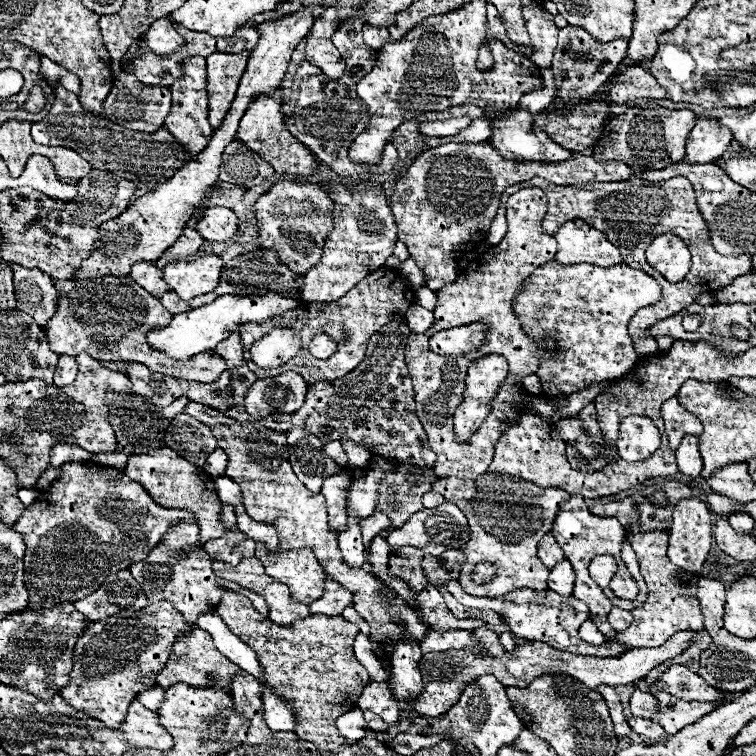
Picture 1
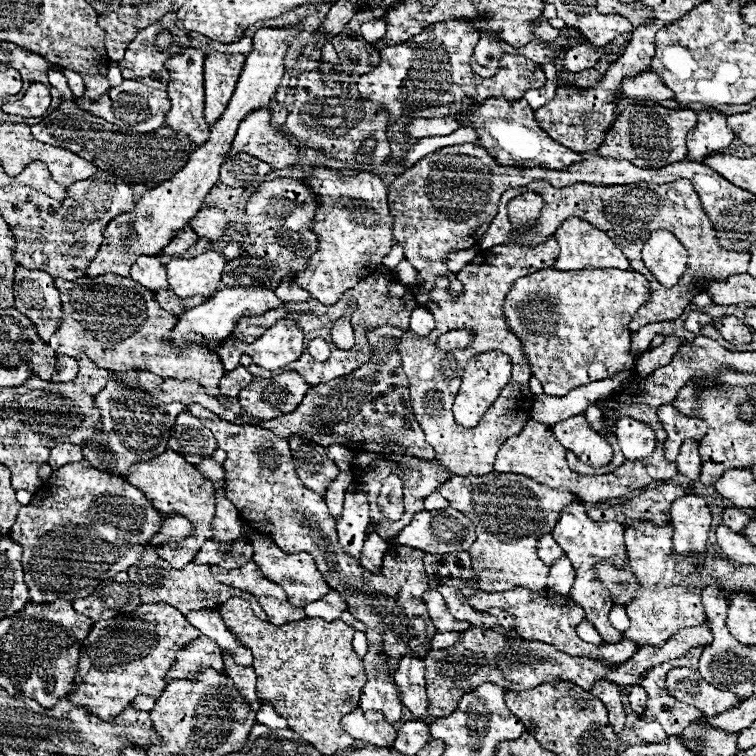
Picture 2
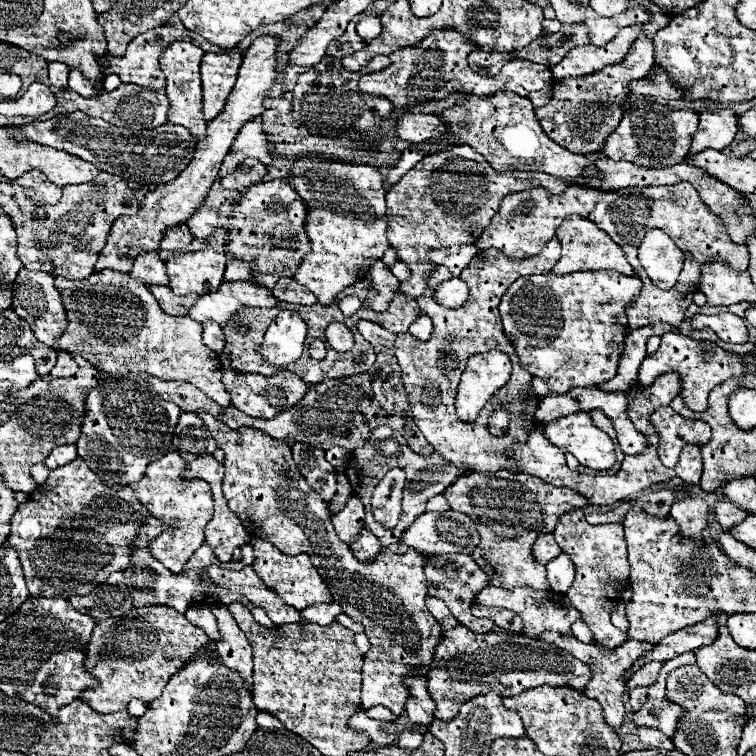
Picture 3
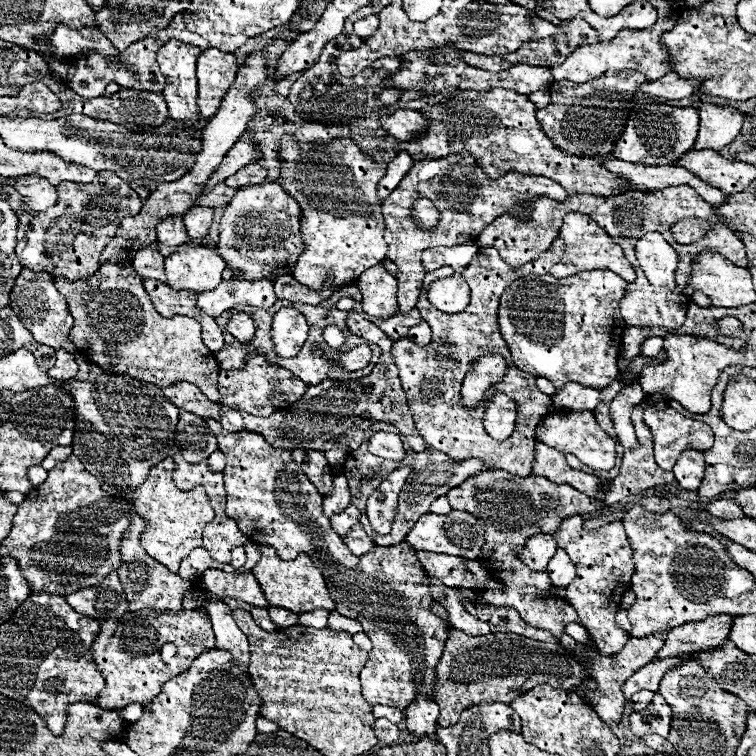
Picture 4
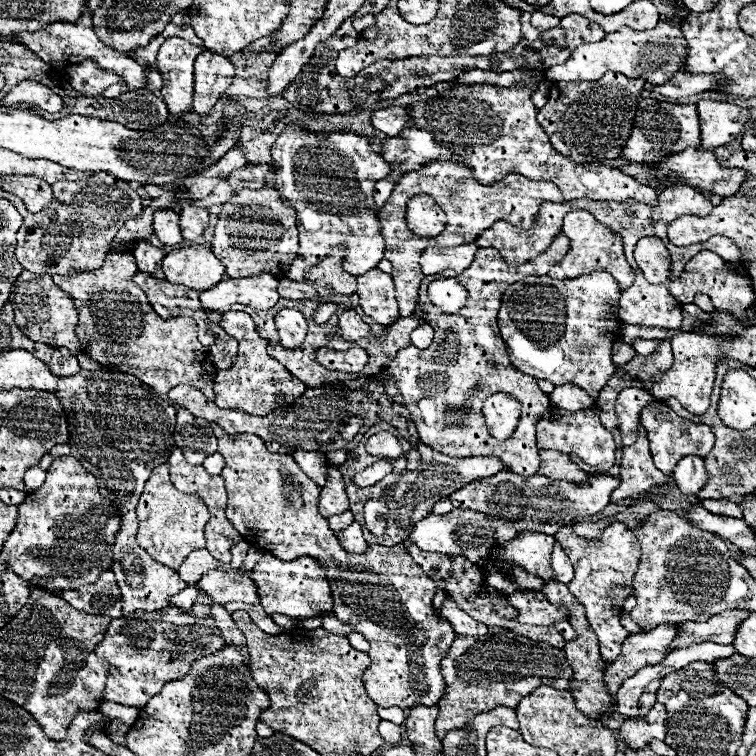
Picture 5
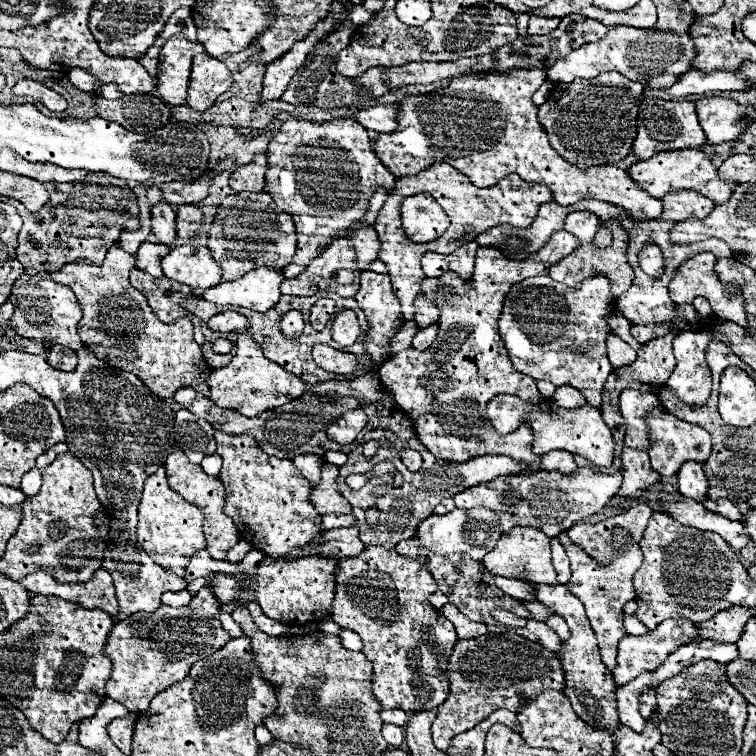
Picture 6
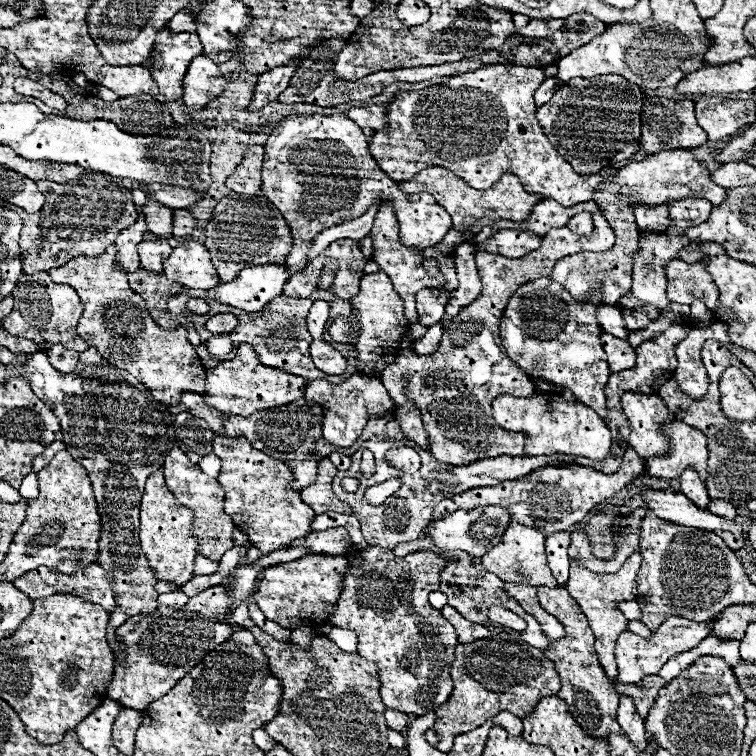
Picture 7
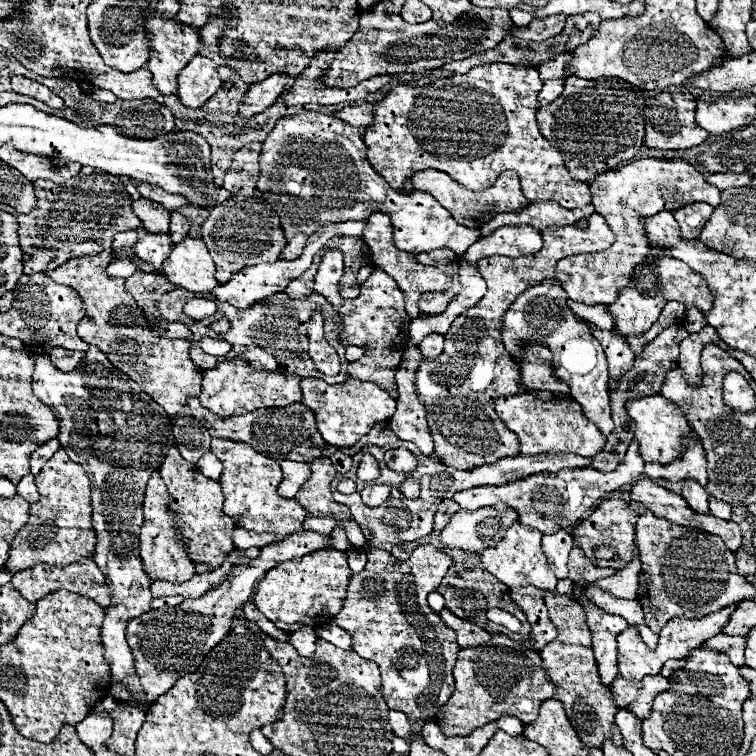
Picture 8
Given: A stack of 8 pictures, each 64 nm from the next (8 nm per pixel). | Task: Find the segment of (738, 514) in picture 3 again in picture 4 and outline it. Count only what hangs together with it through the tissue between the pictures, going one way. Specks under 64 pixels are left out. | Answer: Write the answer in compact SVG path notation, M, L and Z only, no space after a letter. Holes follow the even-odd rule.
M726 498L710 502L710 504L706 506L706 512L717 518L728 518L728 520L732 520L732 518L742 518L742 516L744 516L742 508L740 508L734 500L726 500Z

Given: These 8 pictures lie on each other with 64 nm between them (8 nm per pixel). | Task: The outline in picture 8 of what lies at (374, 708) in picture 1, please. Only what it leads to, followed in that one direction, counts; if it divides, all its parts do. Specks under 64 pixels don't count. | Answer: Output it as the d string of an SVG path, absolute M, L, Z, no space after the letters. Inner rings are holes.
M212 438L212 452L224 462L224 472L220 478L220 486L224 492L222 510L234 520L238 528L258 534L274 534L276 542L284 540L288 534L296 534L302 530L302 520L308 516L306 510L300 508L294 500L276 494L276 488L282 480L278 460L254 452L250 444L222 438ZM420 544L406 562L394 560L388 552L376 548L368 554L366 570L350 578L344 608L338 616L334 616L334 622L352 634L352 650L358 656L372 660L380 666L382 694L388 702L388 708L404 712L412 720L434 718L440 706L444 706L454 692L452 668L458 660L460 648L456 648L458 644L454 632L450 632L450 628L446 628L438 620L438 614L432 612L432 608L426 602L426 596L440 586L450 564L452 558L432 544Z

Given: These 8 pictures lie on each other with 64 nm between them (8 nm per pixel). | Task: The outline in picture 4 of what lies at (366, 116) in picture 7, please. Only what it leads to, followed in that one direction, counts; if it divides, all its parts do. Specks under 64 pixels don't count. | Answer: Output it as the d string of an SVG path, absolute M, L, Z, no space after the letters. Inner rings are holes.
M396 110L390 116L380 116L380 126L398 140L412 140L424 130L426 120L416 110Z

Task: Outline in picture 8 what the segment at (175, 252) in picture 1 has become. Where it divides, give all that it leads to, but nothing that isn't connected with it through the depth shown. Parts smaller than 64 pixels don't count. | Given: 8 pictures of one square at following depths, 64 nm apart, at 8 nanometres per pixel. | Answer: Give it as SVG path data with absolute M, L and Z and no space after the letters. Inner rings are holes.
M140 198L132 202L132 212L142 220L142 226L148 232L168 232L170 212L162 208L162 204L154 204L152 200Z

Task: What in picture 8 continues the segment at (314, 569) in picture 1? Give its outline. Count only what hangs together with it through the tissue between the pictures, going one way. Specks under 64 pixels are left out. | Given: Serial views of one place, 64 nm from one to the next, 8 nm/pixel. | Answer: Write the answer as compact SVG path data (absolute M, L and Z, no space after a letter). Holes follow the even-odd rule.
M322 548L302 558L286 560L262 576L254 588L252 602L270 622L276 624L276 628L284 632L296 632L304 626L324 626L342 610L344 604L346 588L352 576L346 558L346 552Z

